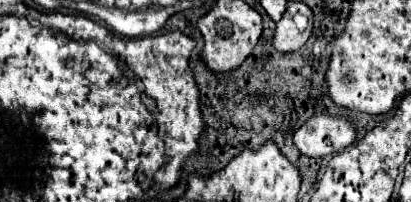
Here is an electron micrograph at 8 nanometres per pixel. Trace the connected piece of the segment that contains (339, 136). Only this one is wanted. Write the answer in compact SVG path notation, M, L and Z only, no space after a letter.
M315 114L293 136L295 146L303 156L323 158L351 146L355 140L353 124L341 116Z

